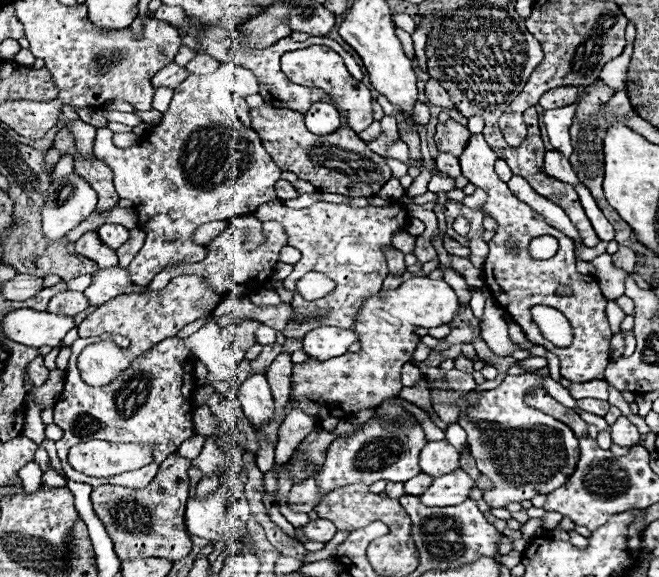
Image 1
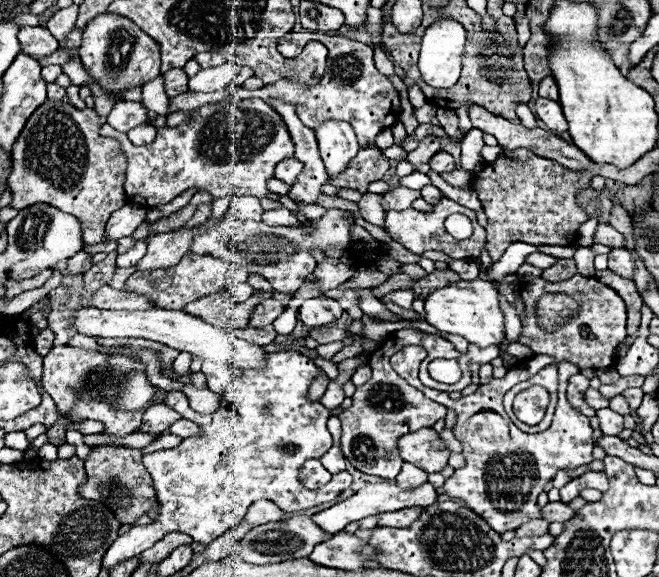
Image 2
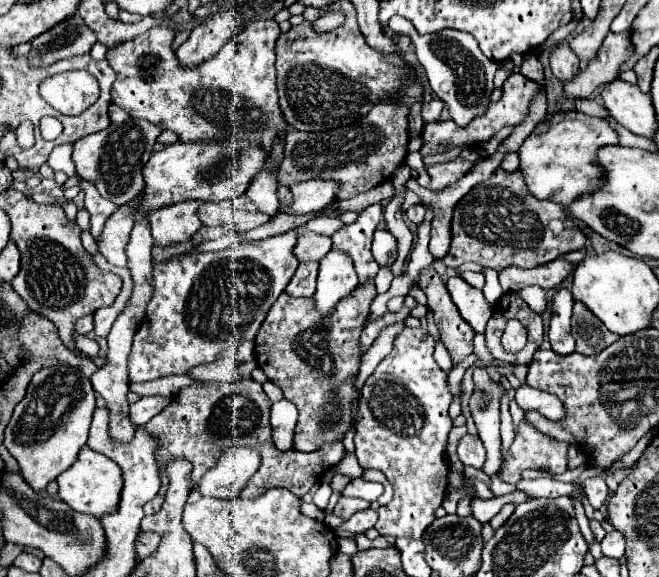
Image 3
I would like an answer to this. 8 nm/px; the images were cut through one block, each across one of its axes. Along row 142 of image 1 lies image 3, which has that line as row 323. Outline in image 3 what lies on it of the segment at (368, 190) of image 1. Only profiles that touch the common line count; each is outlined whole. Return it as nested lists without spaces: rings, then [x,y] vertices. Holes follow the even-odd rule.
[[[368,280],[350,292],[346,300],[340,300],[330,316],[322,316],[314,308],[312,298],[292,298],[284,292],[270,308],[256,336],[254,356],[258,366],[300,412],[294,436],[294,448],[300,452],[314,452],[322,444],[342,440],[352,426],[354,382],[362,358],[358,340],[376,294],[374,280]]]

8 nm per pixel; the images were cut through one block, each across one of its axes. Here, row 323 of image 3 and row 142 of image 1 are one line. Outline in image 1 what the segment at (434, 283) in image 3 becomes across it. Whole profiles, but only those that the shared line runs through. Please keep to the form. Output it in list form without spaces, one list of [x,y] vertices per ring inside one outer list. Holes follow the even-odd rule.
[[[448,120],[446,124],[438,124],[434,140],[440,152],[450,152],[454,156],[462,154],[462,148],[466,146],[466,136],[470,136],[470,130],[462,126],[460,122]]]

